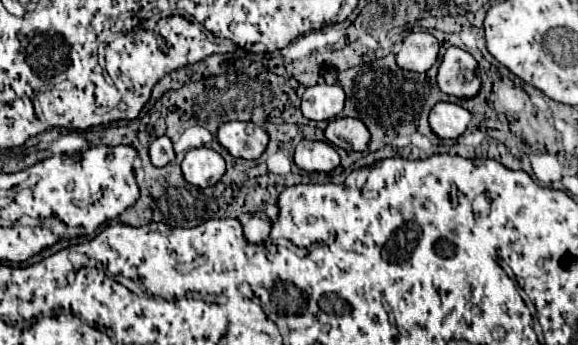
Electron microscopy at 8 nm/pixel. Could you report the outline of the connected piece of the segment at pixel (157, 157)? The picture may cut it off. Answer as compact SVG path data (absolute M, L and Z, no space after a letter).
M158 137L150 145L150 159L154 167L164 167L174 159L174 149L172 141L168 137Z

